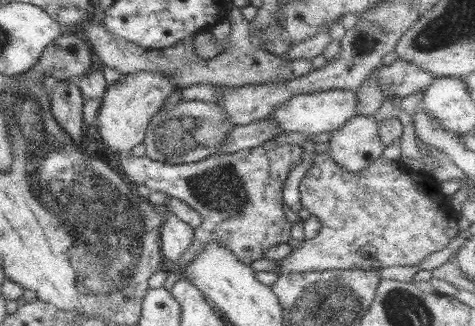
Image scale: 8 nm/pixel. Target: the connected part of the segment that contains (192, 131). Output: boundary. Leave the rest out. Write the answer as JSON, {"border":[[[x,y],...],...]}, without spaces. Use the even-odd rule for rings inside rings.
{"border":[[[199,100],[180,101],[171,110],[161,108],[150,119],[144,144],[146,156],[166,164],[186,164],[200,162],[214,152],[235,126],[229,122],[227,114],[214,103]]]}

